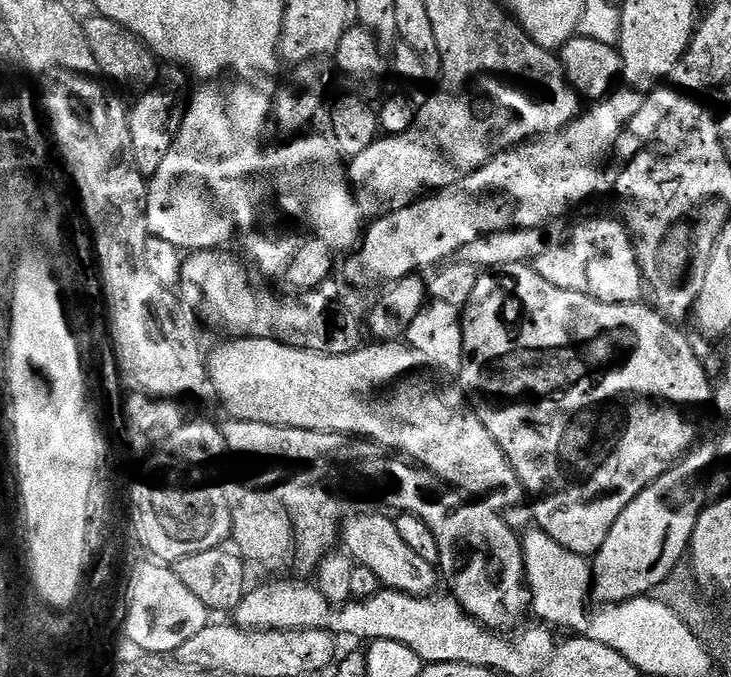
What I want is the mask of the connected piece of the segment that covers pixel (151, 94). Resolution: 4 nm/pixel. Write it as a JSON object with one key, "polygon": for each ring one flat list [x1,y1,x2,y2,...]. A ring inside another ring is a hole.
{"polygon":[[165,63,158,72,158,83,141,91,136,105,128,108,130,122,130,138,134,146,134,162,138,162,138,170,145,178,151,178,162,166,170,146,174,146,174,138,184,121,186,107,186,85,190,77,178,64]]}

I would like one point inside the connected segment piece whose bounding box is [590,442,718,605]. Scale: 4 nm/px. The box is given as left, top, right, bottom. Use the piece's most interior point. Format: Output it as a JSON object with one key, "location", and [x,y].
{"location":[650,539]}

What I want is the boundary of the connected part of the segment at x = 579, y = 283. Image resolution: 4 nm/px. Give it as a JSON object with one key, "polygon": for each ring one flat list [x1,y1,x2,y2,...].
{"polygon":[[596,216,593,220,582,221,569,234,565,244,549,243,548,248,534,261,534,267,542,278,546,278,546,282,602,302,634,304,646,292,632,235,619,219,607,220,604,216]]}

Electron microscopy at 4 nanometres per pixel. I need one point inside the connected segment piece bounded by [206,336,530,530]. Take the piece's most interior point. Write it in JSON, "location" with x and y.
{"location":[384,391]}

